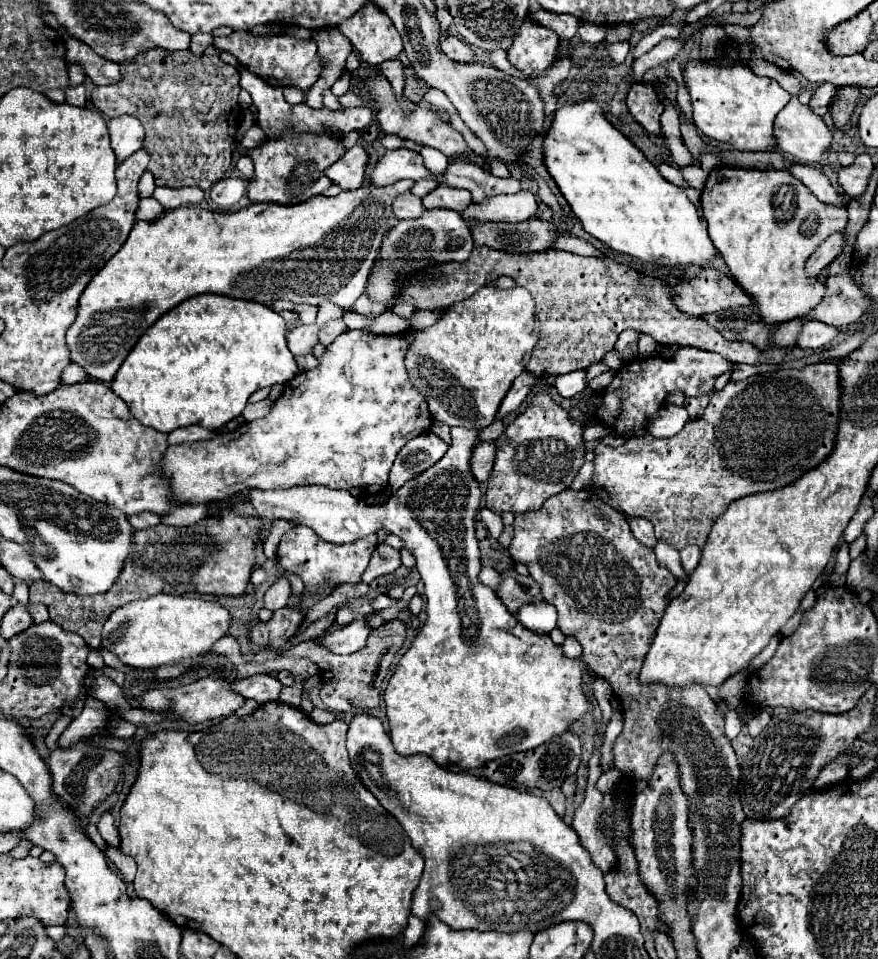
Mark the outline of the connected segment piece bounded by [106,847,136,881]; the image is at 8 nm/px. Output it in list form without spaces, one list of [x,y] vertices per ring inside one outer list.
[[[106,847],[106,857],[114,863],[118,873],[124,877],[124,881],[132,881],[136,875],[136,863],[128,855],[124,855],[118,847]]]

